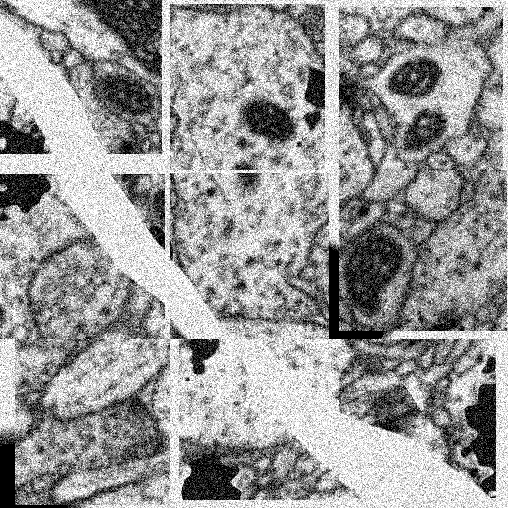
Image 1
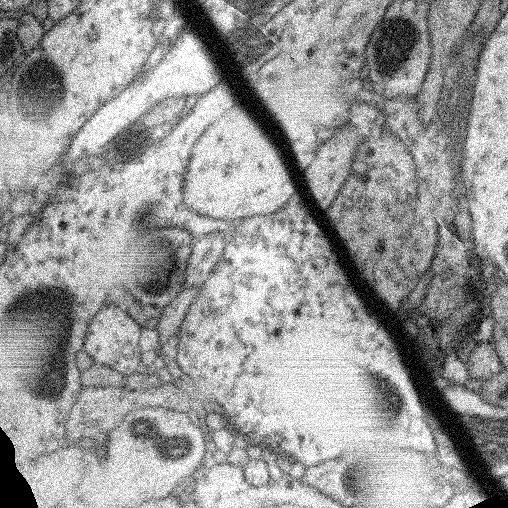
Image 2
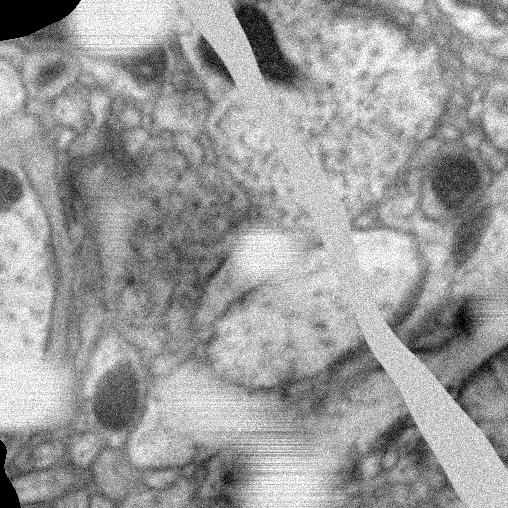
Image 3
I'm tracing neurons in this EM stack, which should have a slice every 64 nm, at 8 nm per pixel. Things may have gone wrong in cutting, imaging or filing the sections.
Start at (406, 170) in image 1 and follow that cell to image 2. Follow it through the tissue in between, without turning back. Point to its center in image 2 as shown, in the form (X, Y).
(169, 323)

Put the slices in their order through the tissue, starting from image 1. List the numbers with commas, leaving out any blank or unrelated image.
1, 2, 3

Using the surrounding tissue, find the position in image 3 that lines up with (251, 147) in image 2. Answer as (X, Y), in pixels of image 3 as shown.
(337, 310)

